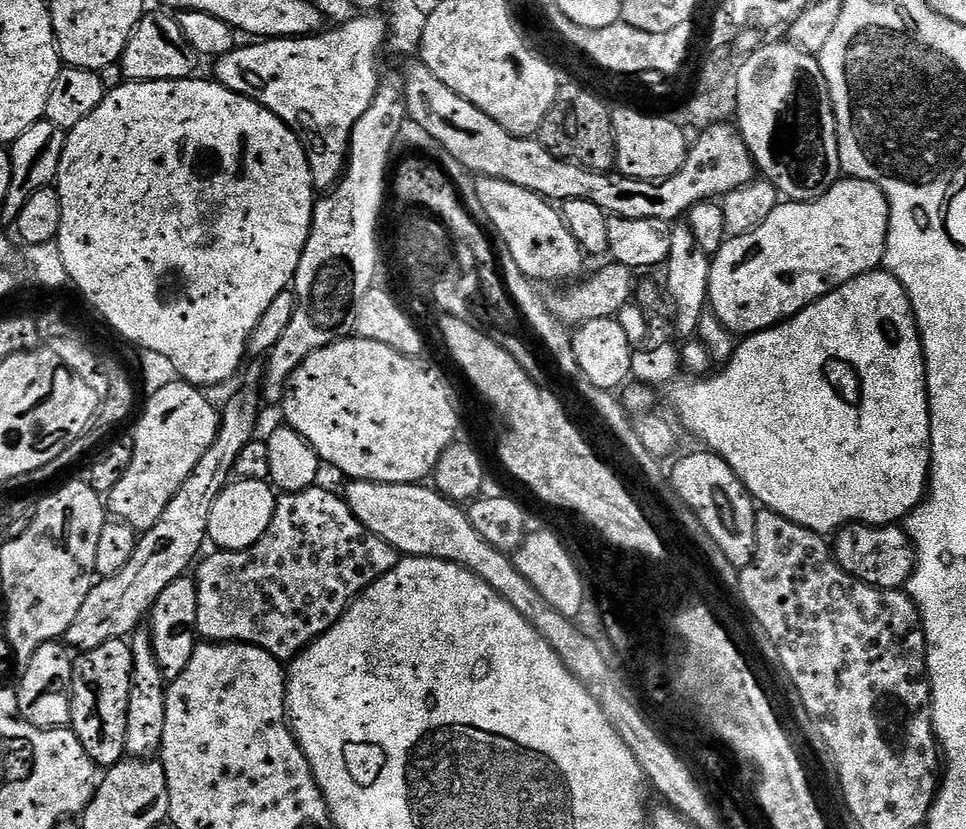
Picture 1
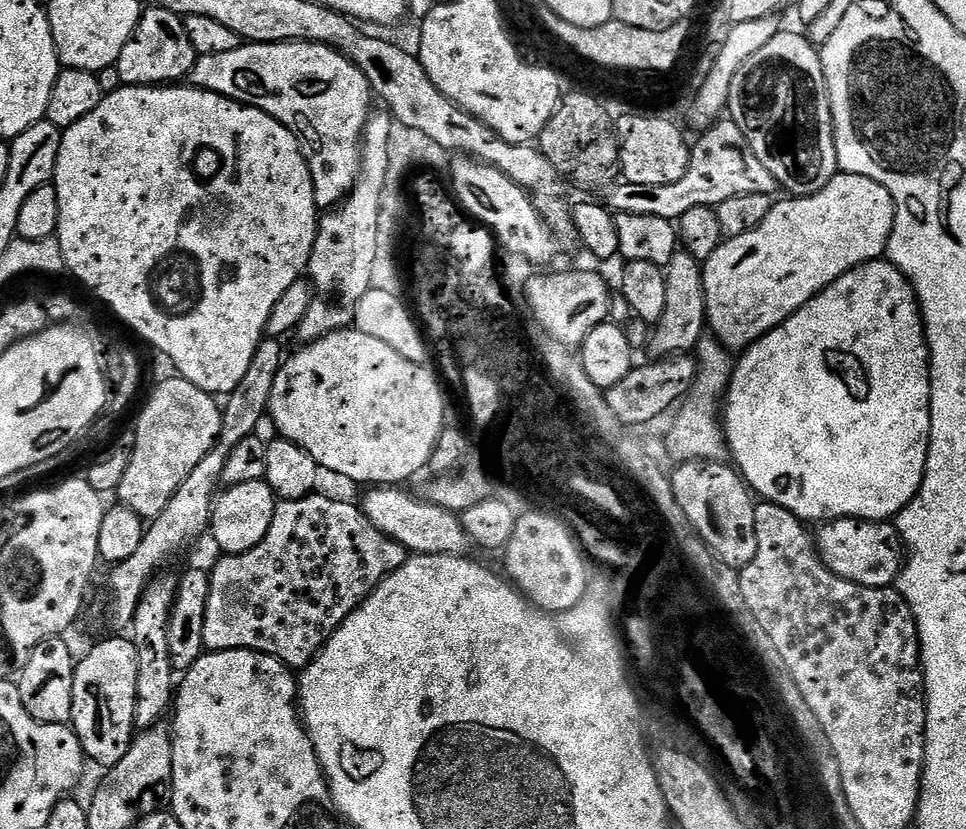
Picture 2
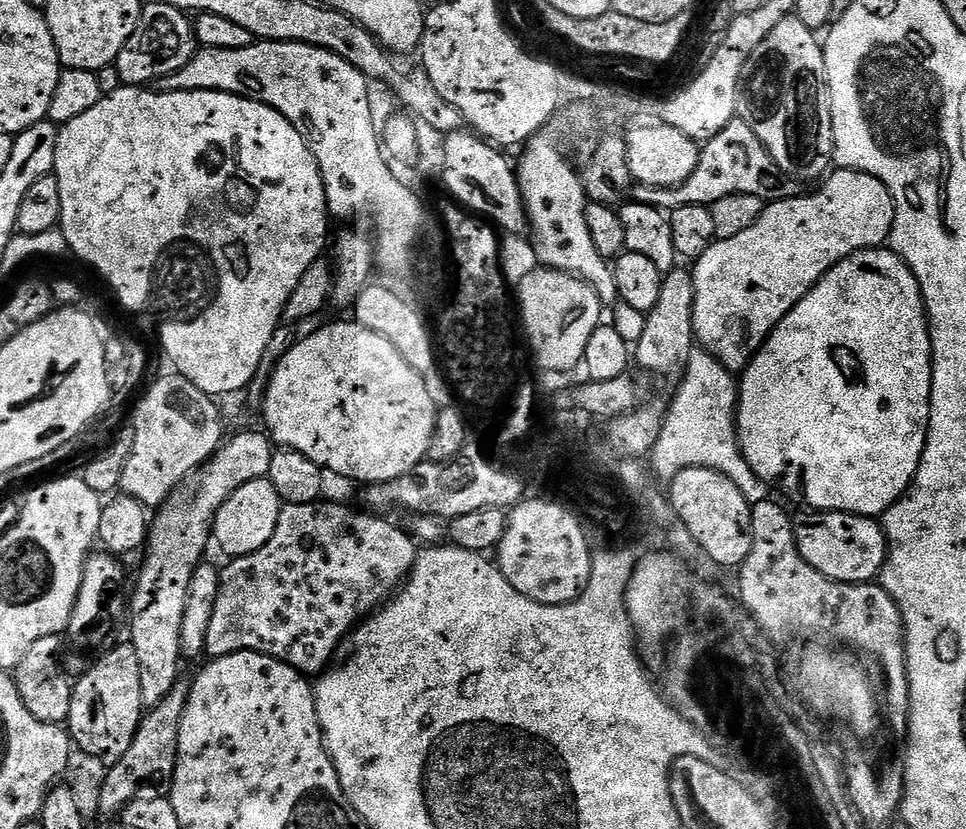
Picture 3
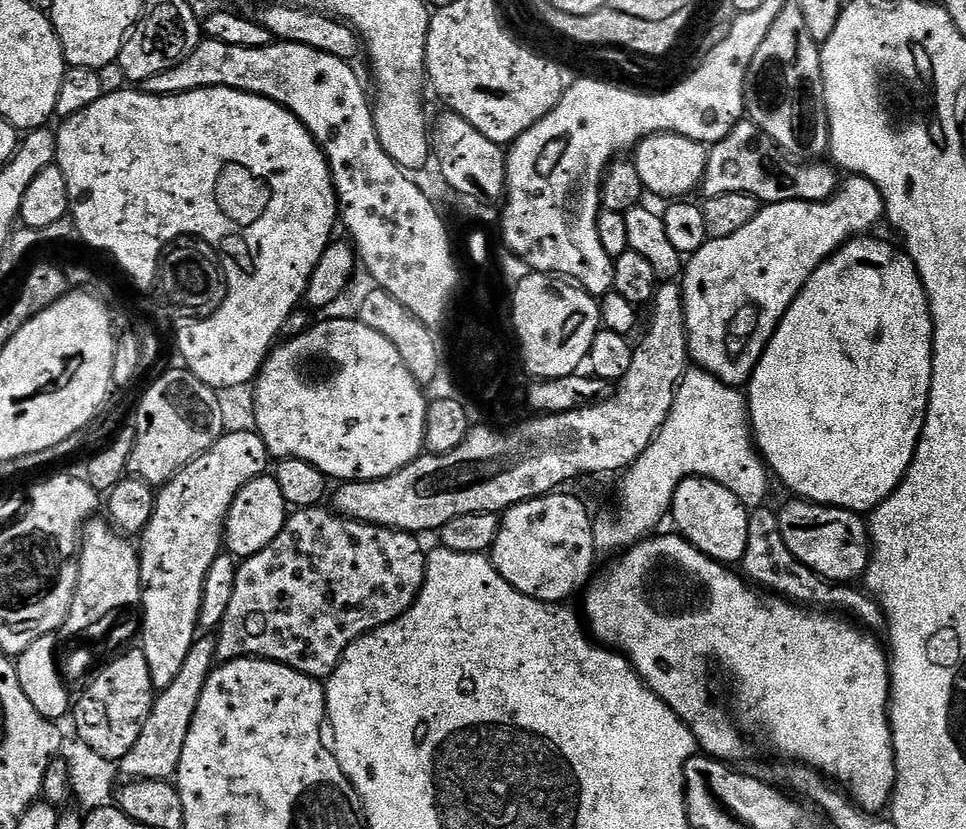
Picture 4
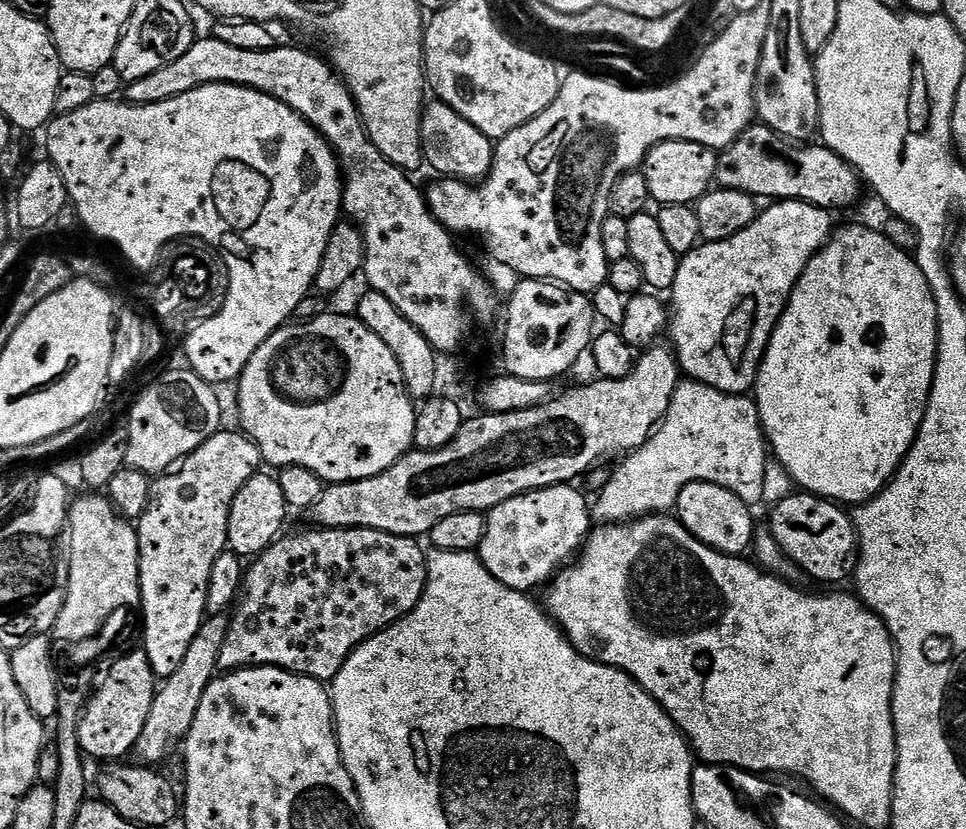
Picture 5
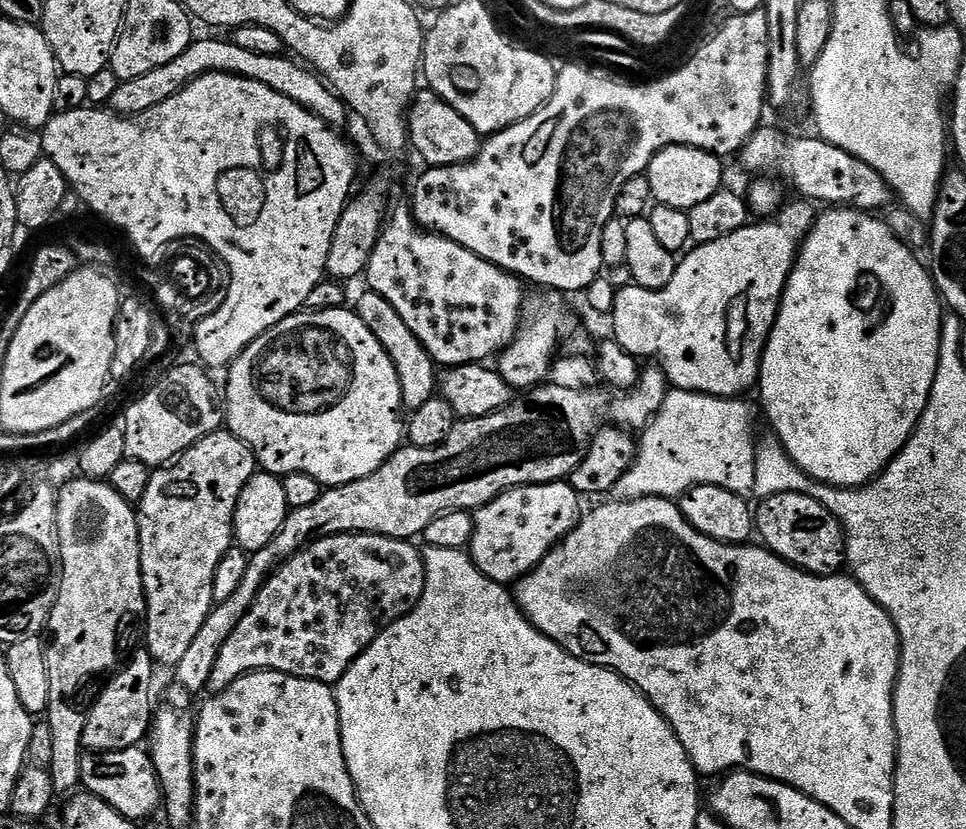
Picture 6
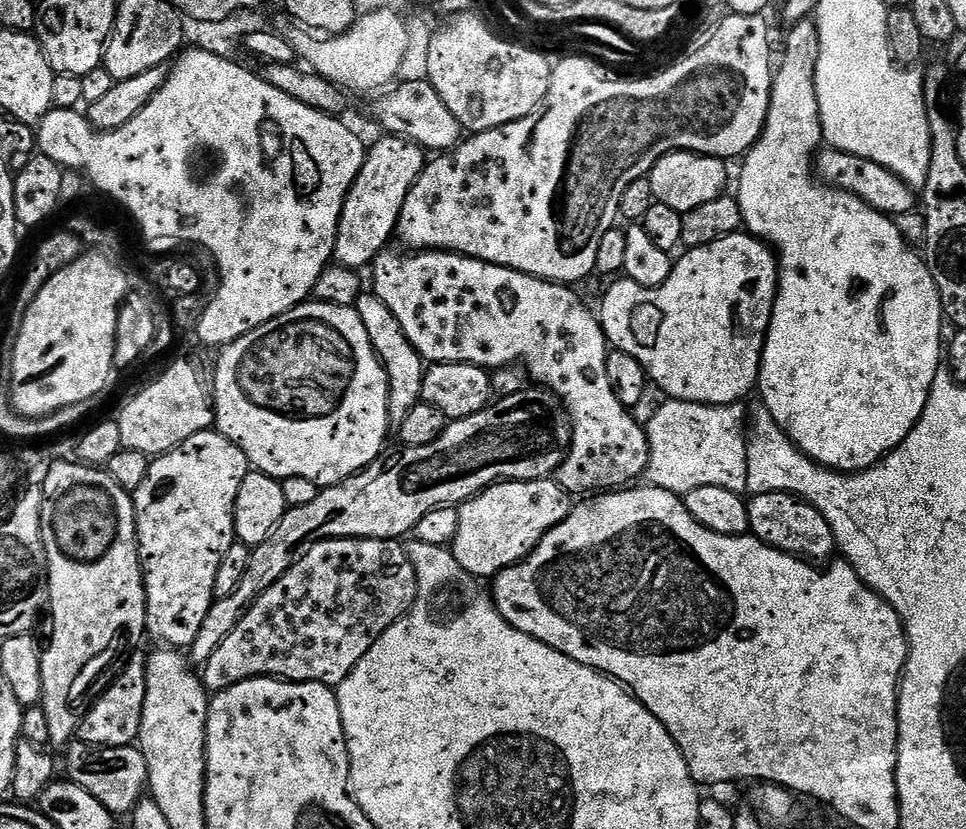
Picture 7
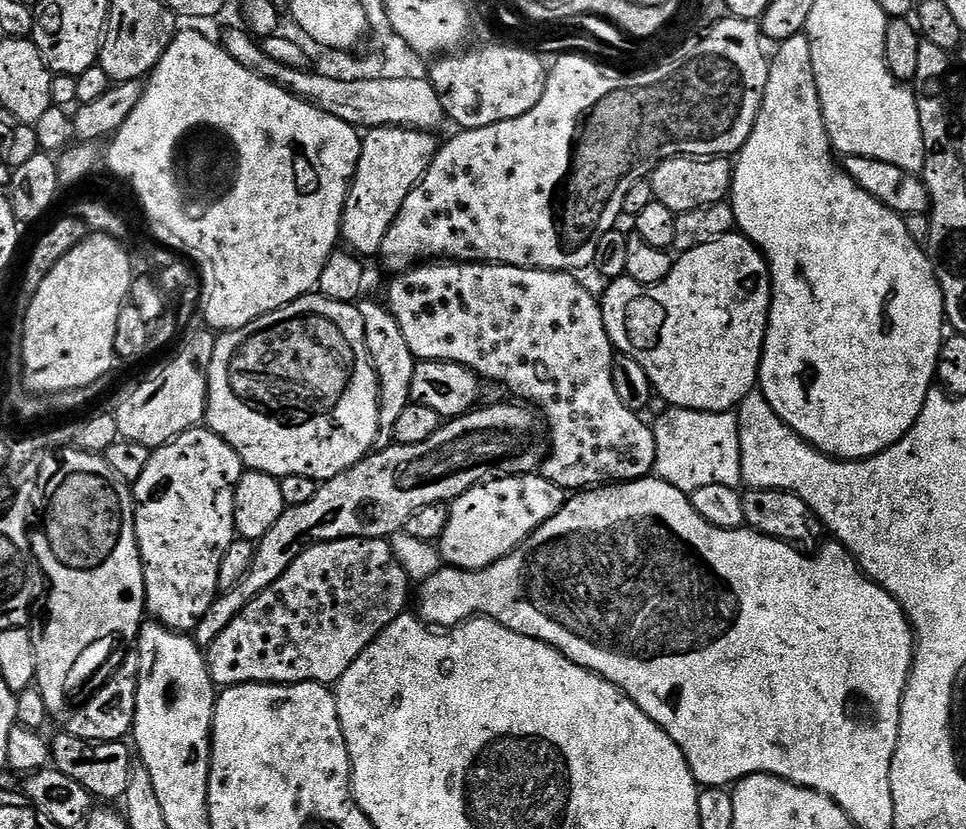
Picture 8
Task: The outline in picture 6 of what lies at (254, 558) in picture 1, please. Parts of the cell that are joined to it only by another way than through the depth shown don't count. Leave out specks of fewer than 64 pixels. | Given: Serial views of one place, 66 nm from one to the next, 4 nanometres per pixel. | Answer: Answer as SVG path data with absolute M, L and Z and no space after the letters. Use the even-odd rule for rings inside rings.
M353 532L346 536L321 536L313 540L308 547L301 548L300 551L289 556L268 577L268 581L264 583L262 590L254 598L254 602L248 613L242 618L242 622L238 622L238 626L234 626L234 634L230 634L230 638L226 638L222 650L218 650L218 660L214 662L214 668L210 670L207 691L215 694L226 690L226 686L230 686L238 678L247 676L250 672L281 672L287 676L317 680L323 684L334 686L344 677L348 667L366 650L366 646L370 646L370 642L374 642L374 638L378 638L378 634L382 634L382 630L386 630L386 626L398 622L398 618L402 618L407 612L412 612L418 607L422 598L422 590L426 586L426 570L424 569L423 551L419 547L416 549L414 545L412 540L372 536L369 532Z

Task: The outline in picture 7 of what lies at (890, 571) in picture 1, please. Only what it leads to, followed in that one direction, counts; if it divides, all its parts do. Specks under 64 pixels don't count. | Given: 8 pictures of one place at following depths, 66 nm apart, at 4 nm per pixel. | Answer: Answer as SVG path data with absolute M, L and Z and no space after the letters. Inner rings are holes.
M771 492L758 494L747 501L748 532L757 536L764 544L777 548L783 552L802 554L803 559L809 562L827 561L831 552L837 551L834 530L830 530L830 522L822 518L814 506L790 492Z

